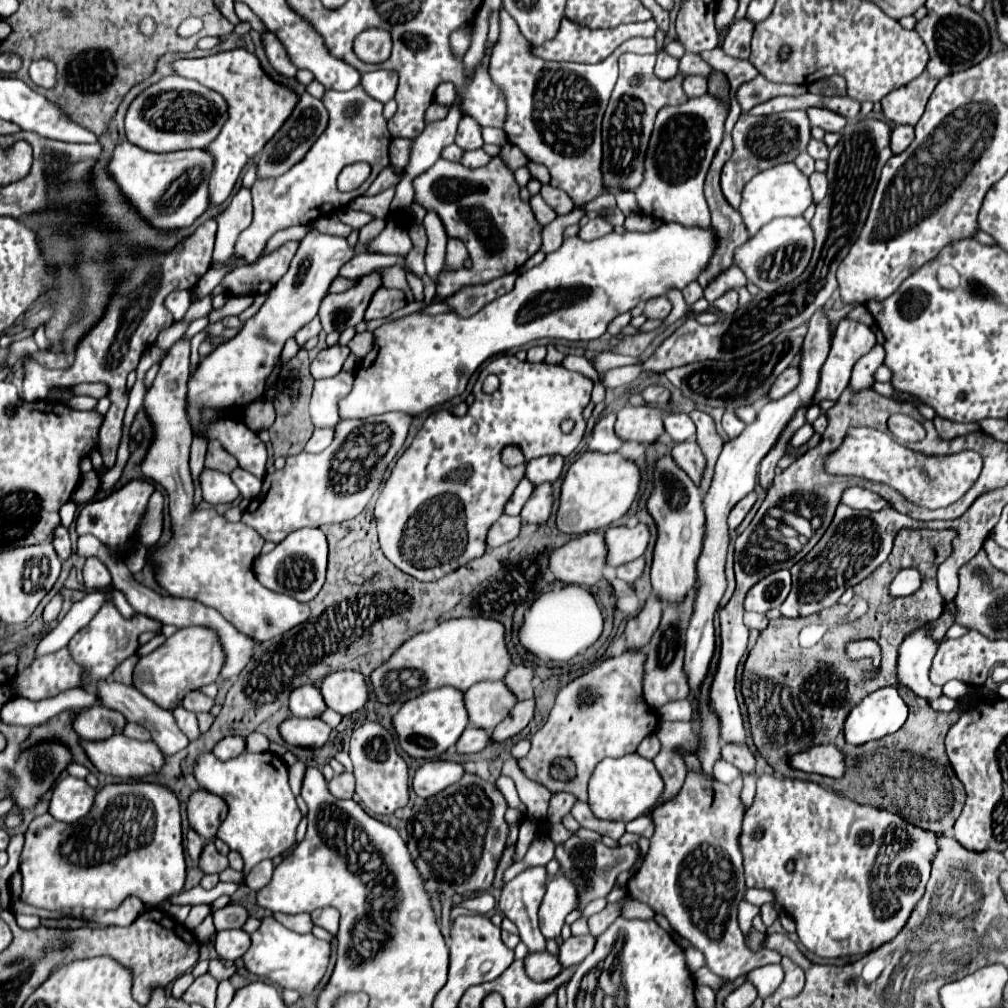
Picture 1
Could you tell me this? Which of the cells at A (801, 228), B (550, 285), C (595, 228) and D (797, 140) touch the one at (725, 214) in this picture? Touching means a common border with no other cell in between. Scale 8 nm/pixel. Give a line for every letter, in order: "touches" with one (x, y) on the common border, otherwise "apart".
A: touches (737, 248)
B: touches (711, 254)
C: apart
D: touches (719, 177)

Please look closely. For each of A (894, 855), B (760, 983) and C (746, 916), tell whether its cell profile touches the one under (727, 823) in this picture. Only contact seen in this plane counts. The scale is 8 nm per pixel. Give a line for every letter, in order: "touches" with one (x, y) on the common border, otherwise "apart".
A: touches (740, 849)
B: touches (762, 965)
C: touches (737, 919)

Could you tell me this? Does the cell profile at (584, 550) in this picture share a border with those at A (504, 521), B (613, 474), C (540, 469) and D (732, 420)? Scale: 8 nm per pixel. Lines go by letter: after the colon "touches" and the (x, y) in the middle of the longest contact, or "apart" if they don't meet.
A: apart
B: touches (587, 532)
C: apart
D: apart

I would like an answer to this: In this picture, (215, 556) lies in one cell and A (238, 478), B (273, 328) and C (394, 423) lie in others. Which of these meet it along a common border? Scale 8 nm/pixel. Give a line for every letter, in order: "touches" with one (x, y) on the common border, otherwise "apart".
A: apart
B: touches (185, 402)
C: touches (254, 530)

